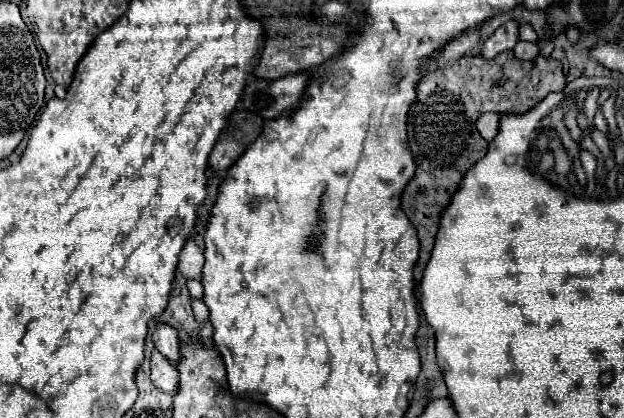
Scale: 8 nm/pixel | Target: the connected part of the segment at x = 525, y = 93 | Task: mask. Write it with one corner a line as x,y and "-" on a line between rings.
511,50
501,52
493,60
485,60
483,56
463,56
459,64
429,72
417,84
417,98
407,114
407,138
417,170
401,196
403,212
413,222
421,242
419,260
415,264
417,282
421,280
433,250
439,214
449,204
451,194
457,190
459,180
467,170
467,158
471,168
487,152
487,142
481,138
475,126
477,118
485,112
527,112
549,92
559,92
563,86
565,74
561,62
545,56
537,56
533,60
515,60

